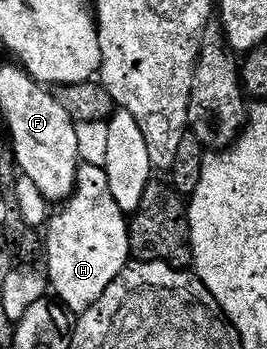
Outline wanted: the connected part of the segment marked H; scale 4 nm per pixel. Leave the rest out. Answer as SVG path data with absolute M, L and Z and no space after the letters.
M82 164L78 168L77 185L68 201L58 209L61 210L48 218L47 228L43 233L44 268L47 270L47 281L52 292L53 289L57 292L53 292L56 300L65 305L71 314L80 315L101 298L103 291L107 291L107 287L111 287L115 278L130 264L129 221L119 203L115 203L115 195L111 195L111 183L107 181L104 168L100 165Z

